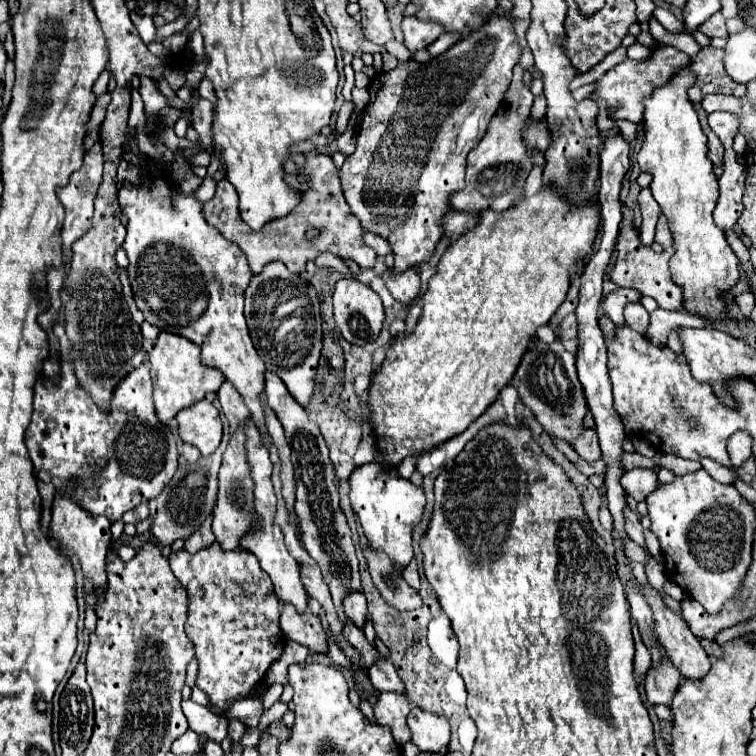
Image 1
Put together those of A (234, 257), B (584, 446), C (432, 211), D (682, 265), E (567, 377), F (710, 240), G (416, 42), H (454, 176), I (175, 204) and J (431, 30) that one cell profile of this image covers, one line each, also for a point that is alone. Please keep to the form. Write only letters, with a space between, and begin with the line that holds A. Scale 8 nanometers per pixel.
A I
B
C H
D F
E
G J

